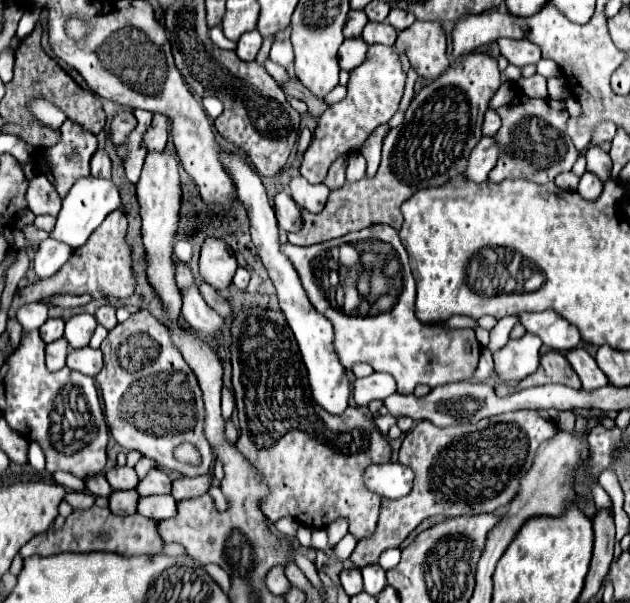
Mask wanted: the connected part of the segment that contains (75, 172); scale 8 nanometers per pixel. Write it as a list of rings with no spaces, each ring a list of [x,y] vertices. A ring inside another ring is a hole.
[[[66,120],[60,130],[62,130],[62,138],[60,138],[60,142],[56,146],[46,150],[46,158],[48,158],[48,170],[52,172],[54,188],[56,188],[58,196],[64,198],[68,194],[68,190],[72,188],[74,180],[78,180],[82,176],[90,176],[90,158],[98,148],[98,140],[96,140],[96,136],[92,132],[84,130],[74,120]]]

